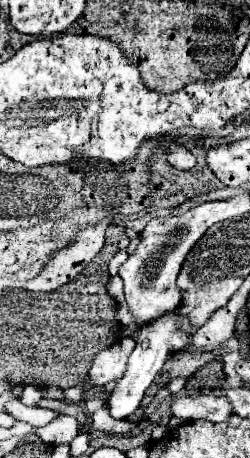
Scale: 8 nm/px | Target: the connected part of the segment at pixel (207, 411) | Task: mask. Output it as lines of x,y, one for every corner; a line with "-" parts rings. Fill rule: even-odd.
206,394
176,396
170,410
174,418
180,418
184,422
196,418
204,418
210,422
224,422
232,414
232,408
228,408
228,402
224,398
206,396

